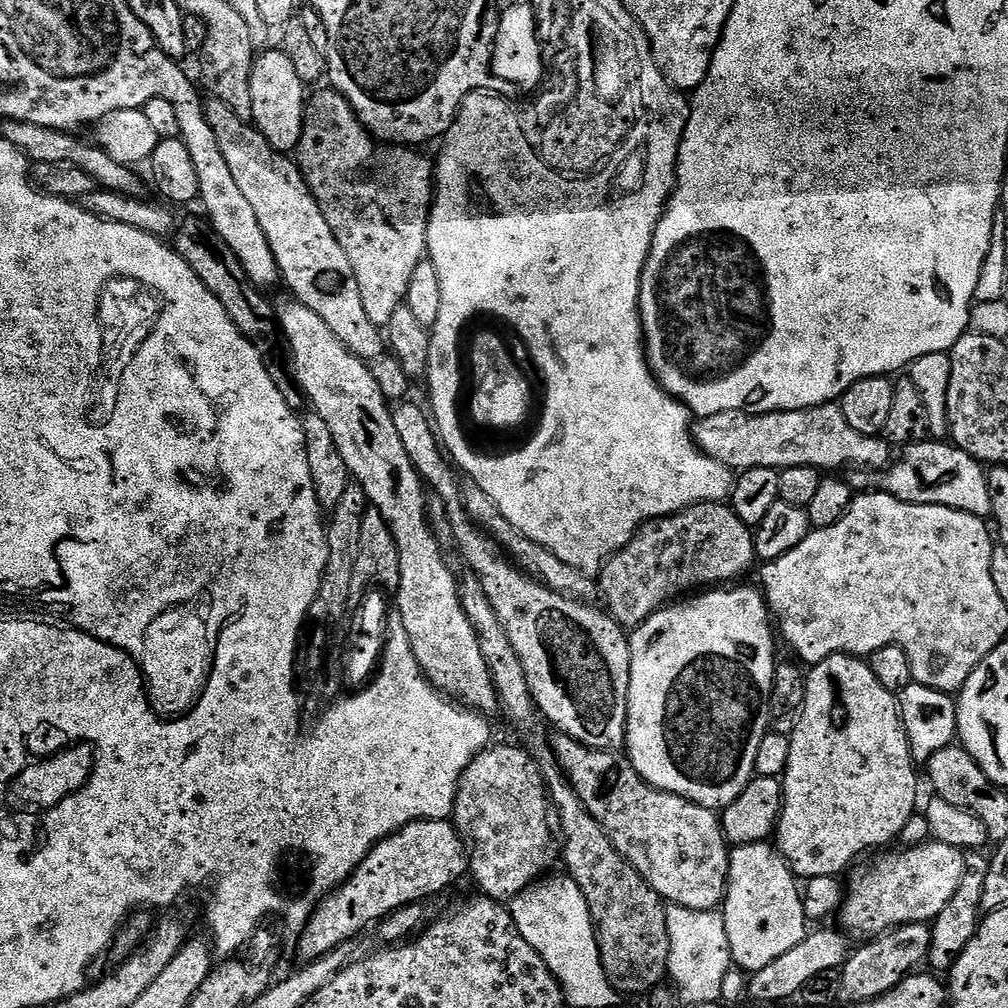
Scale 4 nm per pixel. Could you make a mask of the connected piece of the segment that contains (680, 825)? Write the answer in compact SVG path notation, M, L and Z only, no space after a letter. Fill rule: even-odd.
M563 734L553 735L550 747L555 763L568 777L568 783L578 794L582 806L602 826L610 838L614 850L642 874L642 878L654 889L660 899L669 905L686 910L716 910L724 903L724 889L728 886L728 858L730 845L724 837L720 816L711 808L703 808L678 794L670 794L650 786L634 770L627 755L620 750L591 748Z

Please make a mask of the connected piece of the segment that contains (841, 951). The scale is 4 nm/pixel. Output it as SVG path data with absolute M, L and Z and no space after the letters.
M835 927L824 928L821 932L809 931L807 936L794 946L794 950L786 950L782 958L770 962L770 966L762 966L762 970L751 973L747 977L747 999L756 1004L780 1004L783 1000L799 997L802 986L806 986L809 978L822 974L822 970L841 969L850 955L849 937Z

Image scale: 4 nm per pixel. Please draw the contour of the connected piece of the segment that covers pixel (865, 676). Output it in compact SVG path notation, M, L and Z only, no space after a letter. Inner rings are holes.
M834 654L834 655L833 655L833 656L831 656L831 657L830 657L830 658L826 658L826 659L825 659L825 660L824 660L824 661L822 661L822 663L821 663L821 664L817 664L817 665L815 665L815 667L813 667L813 668L812 668L812 669L811 669L811 671L809 671L809 672L808 672L808 673L807 673L807 678L808 678L808 681L807 681L807 682L806 682L806 702L805 702L805 703L804 703L804 709L803 709L803 710L802 710L802 718L798 718L798 726L797 726L797 727L796 727L796 729L794 729L794 730L793 730L793 731L792 731L792 734L791 734L791 737L790 737L790 762L786 762L786 770L785 770L785 771L784 771L784 774L783 774L783 777L782 777L782 783L783 783L783 785L784 785L784 805L783 805L783 806L782 806L782 810L781 810L781 811L780 811L780 821L778 821L778 823L777 823L777 824L776 824L776 831L775 831L775 833L774 833L774 844L775 844L775 847L776 847L776 848L777 848L777 849L778 849L778 851L779 851L779 853L780 853L780 855L781 855L781 856L783 856L783 858L784 858L784 861L785 861L785 862L787 862L787 864L788 864L788 867L789 867L789 868L791 868L791 869L792 869L792 875L793 875L793 876L795 876L795 877L797 877L797 878L803 878L803 879L804 879L804 880L805 880L805 881L809 881L809 880L812 880L812 879L814 879L814 878L826 878L826 877L827 877L827 876L832 876L832 877L839 877L839 876L840 876L840 875L841 875L841 873L840 873L840 872L844 872L844 871L846 871L846 870L847 870L847 868L848 868L848 867L850 867L850 866L851 866L851 864L852 864L852 863L854 863L854 862L855 862L855 860L856 860L856 859L858 859L858 858L859 858L859 856L860 856L860 855L862 855L862 854L863 854L863 852L864 852L864 851L866 851L866 850L867 850L867 848L880 848L880 847L881 847L881 848L880 848L880 849L883 849L883 848L884 848L884 847L885 847L885 846L888 846L888 845L884 845L884 846L883 846L883 844L888 844L888 843L890 843L890 842L891 842L891 840L892 840L892 839L893 839L893 840L894 840L894 841L895 841L895 840L896 840L896 839L897 839L897 837L899 837L899 835L900 835L900 832L901 832L901 831L902 831L902 830L903 830L903 827L904 827L904 826L906 826L906 822L909 822L909 821L910 821L910 818L911 818L911 816L912 816L912 815L914 815L914 814L916 814L916 813L917 813L917 812L918 812L918 804L917 804L917 806L916 806L916 771L918 771L918 768L917 768L917 765L916 765L916 764L915 764L915 763L914 763L914 761L913 761L913 759L912 759L912 755L911 755L911 754L910 754L910 746L909 746L909 745L908 745L908 739L907 739L907 738L906 738L906 730L905 730L905 729L904 729L904 727L903 727L903 726L902 726L902 718L901 718L901 717L900 717L900 706L899 706L899 703L898 703L898 700L897 700L897 697L896 697L896 696L895 696L895 695L894 695L894 693L892 693L892 692L891 692L891 691L890 691L890 690L886 690L886 686L882 686L882 682L878 682L878 678L874 678L874 670L870 670L870 666L869 666L869 665L868 665L868 661L867 661L867 659L864 659L864 658L861 658L861 657L859 657L859 656L847 656L847 655L846 655L846 654Z

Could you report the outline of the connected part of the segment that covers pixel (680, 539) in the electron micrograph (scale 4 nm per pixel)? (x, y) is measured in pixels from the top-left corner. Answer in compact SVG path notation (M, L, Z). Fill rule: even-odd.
M727 503L695 504L683 508L669 516L647 522L636 531L630 543L615 552L604 564L598 577L598 592L606 605L606 611L621 628L635 630L642 622L650 619L654 613L669 604L699 593L701 590L711 590L717 586L728 586L739 576L744 576L751 570L756 559L756 537L753 529L747 528L734 514Z

